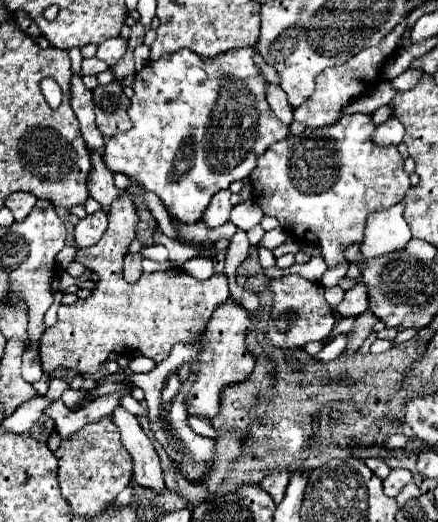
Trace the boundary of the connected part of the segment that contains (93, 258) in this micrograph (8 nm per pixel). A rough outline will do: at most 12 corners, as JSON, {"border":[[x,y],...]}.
{"border":[[113,201],[77,249],[91,297],[59,307],[41,367],[93,375],[109,353],[161,363],[229,299],[227,277],[121,275],[139,223]]}

